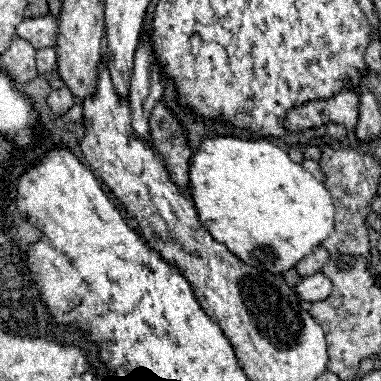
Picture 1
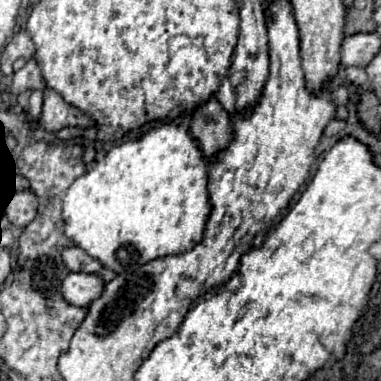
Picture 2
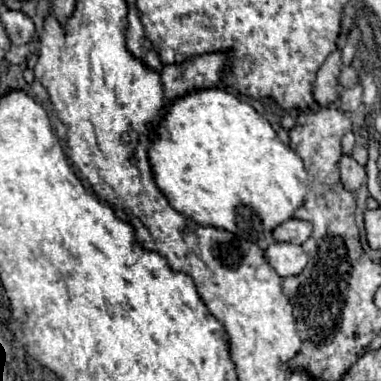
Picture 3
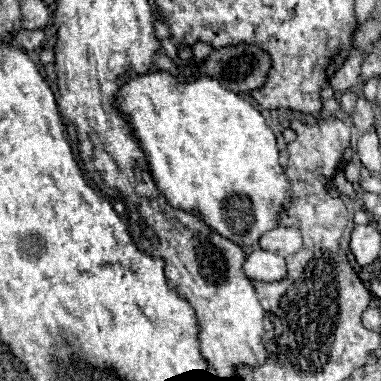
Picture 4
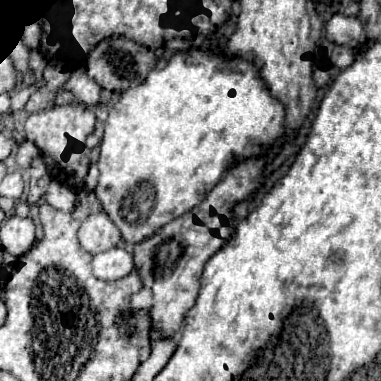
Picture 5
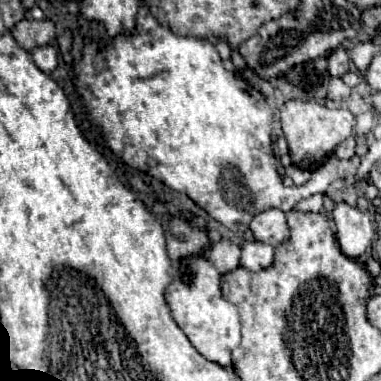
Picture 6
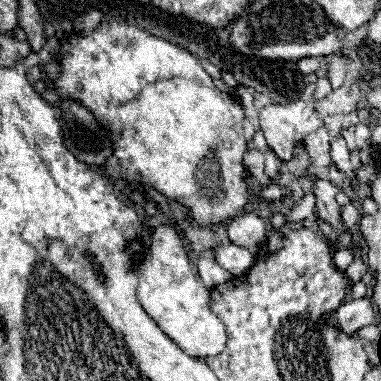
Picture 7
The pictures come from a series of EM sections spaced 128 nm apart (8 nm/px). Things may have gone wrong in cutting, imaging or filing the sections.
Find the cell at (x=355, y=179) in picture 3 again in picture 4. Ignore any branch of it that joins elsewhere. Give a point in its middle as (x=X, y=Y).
(x=346, y=187)

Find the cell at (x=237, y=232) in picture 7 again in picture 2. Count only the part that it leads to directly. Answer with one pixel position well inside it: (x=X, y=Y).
(x=74, y=259)

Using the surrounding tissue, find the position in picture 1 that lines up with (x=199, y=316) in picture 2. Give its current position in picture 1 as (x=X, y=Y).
(x=186, y=299)

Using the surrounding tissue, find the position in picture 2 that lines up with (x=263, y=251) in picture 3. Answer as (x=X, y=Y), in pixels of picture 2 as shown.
(x=117, y=276)

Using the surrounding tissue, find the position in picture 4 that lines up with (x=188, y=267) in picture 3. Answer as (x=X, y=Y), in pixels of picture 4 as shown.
(x=180, y=271)

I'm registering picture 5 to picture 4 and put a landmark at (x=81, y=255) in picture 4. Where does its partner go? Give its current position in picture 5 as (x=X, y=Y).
(x=287, y=266)

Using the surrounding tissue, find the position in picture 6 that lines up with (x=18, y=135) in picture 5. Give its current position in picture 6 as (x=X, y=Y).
(x=362, y=135)

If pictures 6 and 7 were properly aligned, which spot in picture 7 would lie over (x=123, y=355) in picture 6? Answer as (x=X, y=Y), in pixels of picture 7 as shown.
(x=105, y=366)

